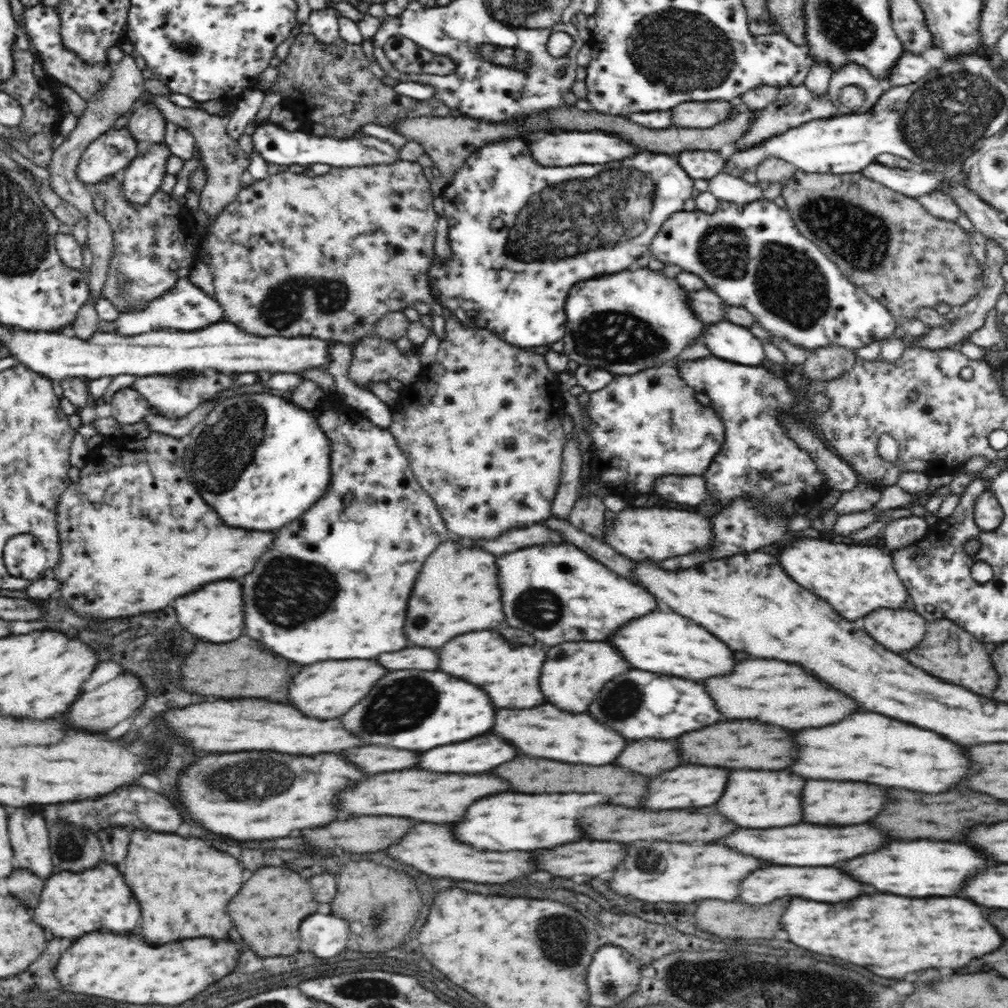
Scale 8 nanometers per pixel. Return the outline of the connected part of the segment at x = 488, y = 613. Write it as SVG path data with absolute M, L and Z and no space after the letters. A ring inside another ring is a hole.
M448 538L430 553L426 562L418 572L410 597L407 598L408 618L406 618L406 634L410 642L416 646L440 648L446 640L454 640L462 632L478 632L478 628L498 628L502 620L502 604L498 604L498 580L494 580L494 556L484 552L481 547L464 545L462 541Z

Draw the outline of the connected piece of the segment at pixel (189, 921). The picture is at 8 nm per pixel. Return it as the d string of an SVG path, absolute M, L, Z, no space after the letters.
M134 830L130 838L130 848L124 860L124 876L142 906L142 936L152 944L164 944L180 938L228 938L230 918L226 914L226 904L242 886L242 868L236 858L214 848L200 838L182 838L178 834L156 834Z

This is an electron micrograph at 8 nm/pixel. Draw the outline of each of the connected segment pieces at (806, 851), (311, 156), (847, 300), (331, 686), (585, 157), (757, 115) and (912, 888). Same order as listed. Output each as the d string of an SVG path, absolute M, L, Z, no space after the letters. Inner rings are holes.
M800 824L800 826L768 828L768 830L738 830L734 836L726 840L726 844L744 854L752 854L756 858L770 860L774 864L834 866L838 864L838 860L850 860L850 856L858 856L858 852L870 852L870 848L878 848L882 840L890 840L890 836L882 836L882 832L878 832L878 828L870 828L870 824L856 824L846 828Z
M270 122L258 124L251 134L254 151L269 164L279 164L280 166L290 166L291 164L301 164L302 166L312 164L332 164L332 166L352 166L352 167L372 167L377 164L396 162L398 152L384 144L378 142L376 138L370 138L366 142L356 142L356 140L334 140L334 138L316 138L304 132L286 132L282 127L273 125Z
M765 197L760 200L752 201L746 205L738 205L727 200L719 200L718 208L711 214L700 212L698 210L693 212L681 212L675 213L668 220L664 221L662 228L658 234L654 236L652 240L649 252L650 258L663 262L664 264L672 264L672 266L680 266L681 272L690 272L694 276L697 276L704 284L706 289L714 294L717 294L723 302L728 306L736 306L745 308L753 318L753 322L756 322L760 328L763 328L771 334L771 336L778 336L778 338L784 338L792 346L798 346L807 352L813 351L820 347L828 346L842 346L851 349L862 348L868 346L874 339L891 338L894 335L894 330L898 324L894 320L894 315L890 314L890 311L880 302L878 299L871 297L864 289L857 287L843 274L843 272L834 264L830 262L830 258L818 248L814 246L813 241L809 237L804 236L792 221L791 215L787 210L783 210L769 201Z
M376 660L318 662L312 666L306 666L292 680L290 702L306 716L314 716L314 718L322 718L322 720L338 718L338 716L342 716L342 712L346 712L346 708L354 708L354 704L358 704L358 700L362 700L362 696L366 696L366 692L370 692L370 684L374 684L374 680L378 680L378 676L382 676L382 672L388 672L388 668L384 668Z
M590 130L590 131L555 131L560 134L554 134L550 136L551 132L547 132L540 140L528 141L525 143L531 150L531 156L537 160L538 165L541 166L570 166L570 164L604 164L604 162L610 162L610 160L622 160L622 158L628 158L630 154L632 156L637 155L639 150L632 148L630 144L624 144L623 138L614 138L610 134L604 134L602 130Z
M804 83L798 86L780 87L778 96L766 108L753 111L753 117L746 130L734 144L731 144L732 150L762 144L762 142L769 140L771 137L786 132L787 129L798 128L799 125L810 122L810 120L828 119L830 116L836 116L837 114L839 112L834 102L830 99L829 91L816 95Z
M894 842L886 850L858 858L848 864L848 872L858 880L872 884L880 892L890 892L898 896L958 896L958 884L970 876L970 872L978 872L978 868L986 868L986 864L998 864L996 860L982 860L978 852L970 852L966 844L950 844L950 842Z

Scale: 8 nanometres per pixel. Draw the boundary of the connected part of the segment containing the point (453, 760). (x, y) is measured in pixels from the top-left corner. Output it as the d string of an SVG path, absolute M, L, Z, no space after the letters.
M490 732L470 742L448 744L448 746L424 752L420 768L434 770L434 772L468 770L466 774L476 774L482 770L490 770L498 764L506 764L506 760L514 760L514 756L518 756L518 752L510 748L510 742Z

